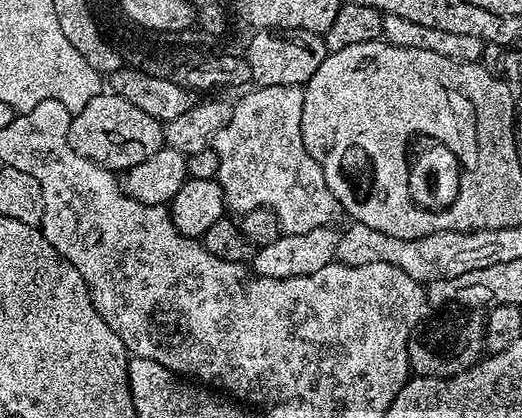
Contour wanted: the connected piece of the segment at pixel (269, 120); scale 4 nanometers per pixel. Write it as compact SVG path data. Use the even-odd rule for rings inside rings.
M274 85L248 90L243 92L245 95L240 100L235 100L230 121L226 121L222 129L218 129L214 140L220 162L215 180L220 184L227 210L243 213L250 209L269 207L276 214L281 232L286 235L310 233L310 229L322 229L339 224L342 212L338 197L330 193L330 185L326 185L326 177L322 173L320 162L310 157L302 141L304 87Z

